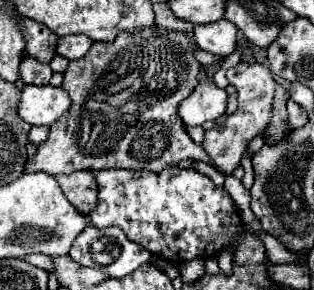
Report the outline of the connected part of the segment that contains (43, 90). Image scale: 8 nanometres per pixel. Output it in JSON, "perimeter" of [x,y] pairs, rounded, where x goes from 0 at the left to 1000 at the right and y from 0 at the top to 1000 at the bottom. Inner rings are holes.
{"perimeter":[[[80,293],[54,397],[99,431],[162,431],[226,362],[220,328],[194,300],[169,293]]]}

